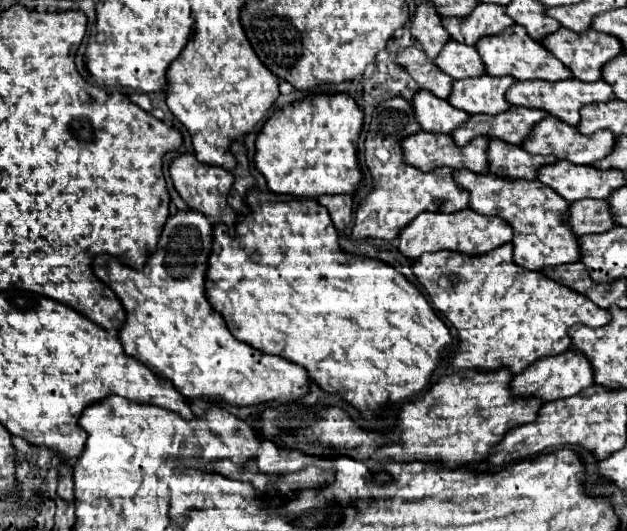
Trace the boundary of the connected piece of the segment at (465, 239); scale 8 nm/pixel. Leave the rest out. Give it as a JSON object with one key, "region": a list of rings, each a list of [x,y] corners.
{"region":[[[462,209],[456,213],[420,213],[406,229],[402,229],[398,237],[398,249],[408,259],[418,259],[422,253],[428,251],[462,251],[468,255],[482,255],[488,253],[508,241],[512,241],[514,231],[512,225],[502,221],[502,217],[486,217],[482,213],[474,213],[474,209]]]}

